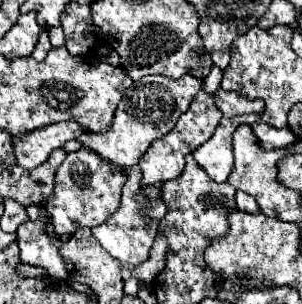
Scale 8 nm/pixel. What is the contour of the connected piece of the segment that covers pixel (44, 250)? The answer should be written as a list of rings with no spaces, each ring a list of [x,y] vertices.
[[[45,219],[27,221],[17,229],[21,261],[43,267],[55,279],[67,279],[65,261],[59,255],[61,241],[45,233]]]

